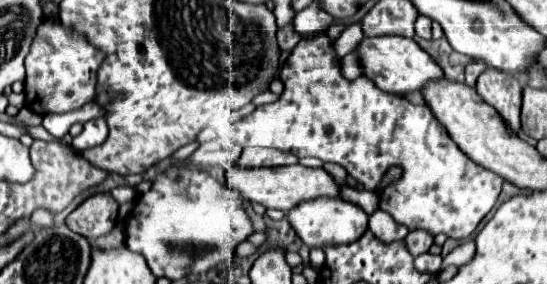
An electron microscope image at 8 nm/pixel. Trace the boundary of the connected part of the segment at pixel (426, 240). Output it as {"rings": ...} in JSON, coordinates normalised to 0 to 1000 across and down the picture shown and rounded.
{"rings":[[[753,810],[739,852],[742,852],[753,901],[768,901],[768,894],[779,894],[786,880],[786,866],[793,859],[793,831],[786,817],[775,817],[775,810]]]}

